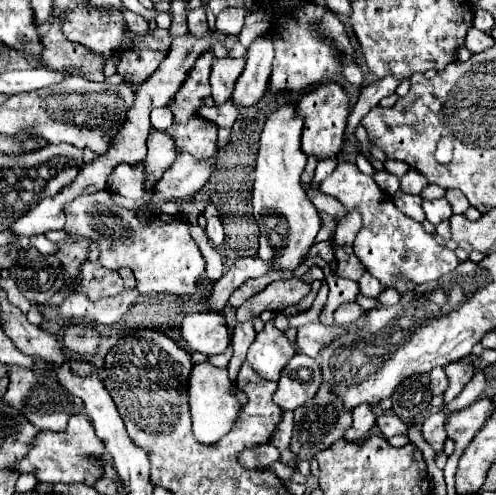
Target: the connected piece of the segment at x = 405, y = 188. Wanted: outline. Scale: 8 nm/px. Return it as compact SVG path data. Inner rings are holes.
M414 168L400 178L400 189L407 194L419 195L427 185L427 178Z

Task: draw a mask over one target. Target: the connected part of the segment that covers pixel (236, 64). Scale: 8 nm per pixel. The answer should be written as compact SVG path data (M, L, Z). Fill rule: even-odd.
M218 58L218 60L214 60L212 76L210 76L214 106L220 106L230 100L230 96L234 92L234 84L236 84L242 70L244 70L244 58Z

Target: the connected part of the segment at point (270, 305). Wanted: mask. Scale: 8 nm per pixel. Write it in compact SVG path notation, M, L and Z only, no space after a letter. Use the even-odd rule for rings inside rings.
M290 278L290 280L276 280L272 284L268 284L262 292L258 292L256 296L252 296L250 300L246 300L238 310L236 310L236 318L240 322L252 320L254 316L260 316L260 312L268 310L284 310L290 304L296 304L298 300L302 300L304 296L310 294L312 282L310 280L302 280L302 278Z

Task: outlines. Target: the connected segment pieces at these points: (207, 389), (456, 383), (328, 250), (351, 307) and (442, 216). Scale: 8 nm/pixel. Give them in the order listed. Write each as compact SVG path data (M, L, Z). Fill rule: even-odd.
M208 362L196 364L192 368L190 380L188 380L188 394L190 394L190 414L192 414L192 434L200 444L216 444L220 438L224 438L232 426L236 424L242 404L234 392L234 384L228 378L226 368L216 368Z
M460 360L458 364L450 364L450 366L446 364L444 372L446 372L448 380L450 380L448 390L444 392L444 402L452 402L464 390L464 386L470 382L472 370L470 370L470 366L464 360Z
M328 241L319 242L312 246L305 257L301 260L301 264L305 263L306 258L314 256L321 257L329 265L332 265L336 259L333 246Z
M352 302L352 304L342 304L342 306L334 312L336 324L342 324L342 326L348 326L348 324L356 322L360 316L362 316L362 308L360 308L356 302Z
M440 198L440 200L424 200L424 212L426 212L426 218L432 224L440 224L442 220L448 220L450 218L452 208L450 208L450 202L446 198Z

